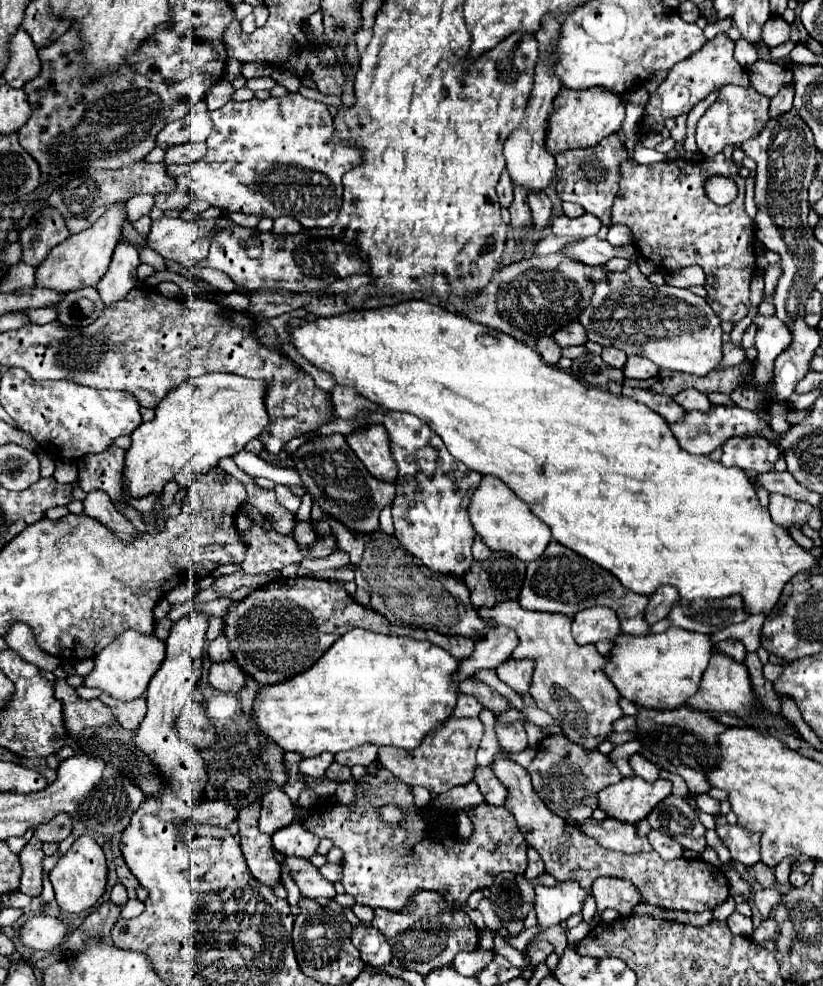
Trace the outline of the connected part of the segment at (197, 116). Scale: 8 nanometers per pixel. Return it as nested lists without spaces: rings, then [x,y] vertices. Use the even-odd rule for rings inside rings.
[[[200,100],[180,120],[166,124],[164,130],[158,132],[156,142],[166,142],[170,146],[186,144],[186,142],[204,142],[210,136],[212,128],[214,128],[214,124],[212,124],[208,106],[204,100]]]

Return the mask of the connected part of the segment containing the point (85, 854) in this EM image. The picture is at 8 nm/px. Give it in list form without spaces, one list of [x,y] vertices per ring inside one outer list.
[[[84,834],[76,838],[72,848],[58,860],[58,864],[52,868],[48,876],[54,886],[58,906],[66,912],[82,912],[92,908],[98,902],[98,898],[104,894],[106,874],[108,874],[108,868],[106,868],[106,858],[102,848],[96,844],[92,836]]]

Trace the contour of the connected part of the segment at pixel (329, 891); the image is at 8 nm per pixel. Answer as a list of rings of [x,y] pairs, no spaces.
[[[286,856],[284,866],[290,868],[290,874],[294,878],[294,882],[300,888],[300,894],[306,898],[334,898],[336,890],[334,884],[328,882],[326,878],[322,878],[322,874],[318,872],[318,868],[310,862],[310,860],[300,860],[296,856]]]

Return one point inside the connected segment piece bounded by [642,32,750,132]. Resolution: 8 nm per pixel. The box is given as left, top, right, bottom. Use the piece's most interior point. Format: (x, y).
(687, 83)

